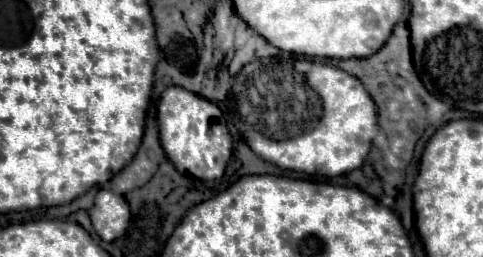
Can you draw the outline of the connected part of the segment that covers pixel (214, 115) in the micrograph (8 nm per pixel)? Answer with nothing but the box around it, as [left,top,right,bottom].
[158,85,232,181]

